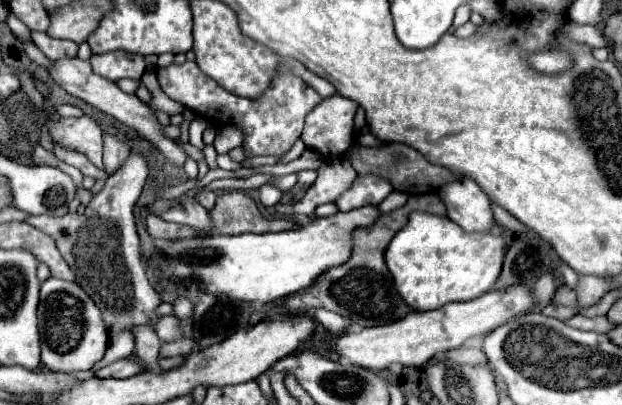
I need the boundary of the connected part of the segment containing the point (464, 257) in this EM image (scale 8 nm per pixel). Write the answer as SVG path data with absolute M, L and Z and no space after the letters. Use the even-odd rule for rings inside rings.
M415 211L409 215L407 225L401 231L397 231L395 237L391 239L385 251L385 261L393 275L397 291L407 301L407 305L411 305L415 311L417 309L431 311L431 309L443 307L445 303L469 301L489 291L499 277L503 255L505 255L505 239L495 229L483 231L483 233L467 233L447 217Z

